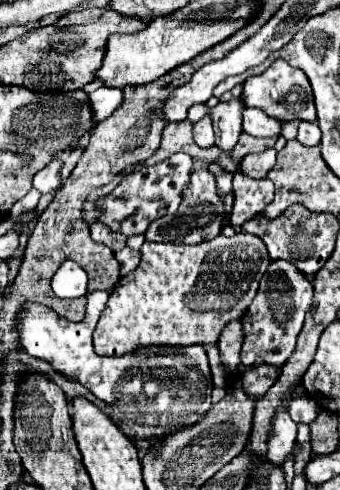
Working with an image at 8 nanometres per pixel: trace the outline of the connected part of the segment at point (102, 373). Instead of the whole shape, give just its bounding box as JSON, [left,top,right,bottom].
[18,291,130,405]

